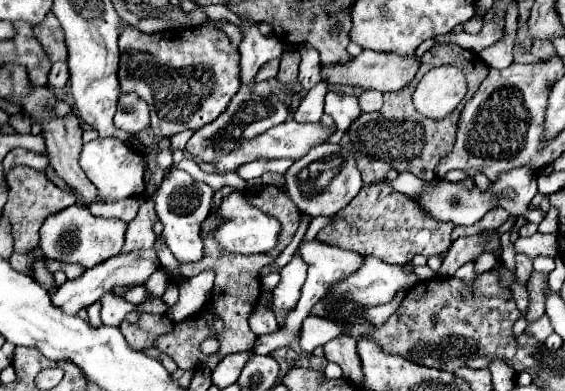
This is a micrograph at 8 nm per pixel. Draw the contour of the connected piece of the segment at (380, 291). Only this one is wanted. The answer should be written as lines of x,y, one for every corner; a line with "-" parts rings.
367,256
363,270
343,280
343,284
339,284
339,288
333,288
329,296
347,298
363,306
379,306
391,302
401,288
407,290
417,282
419,278
405,272
403,266
389,266
379,258

